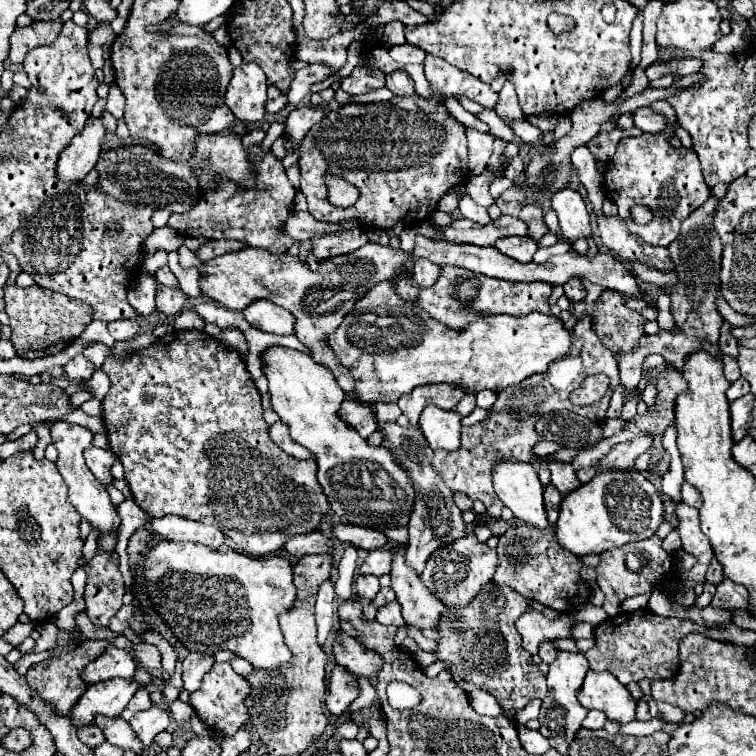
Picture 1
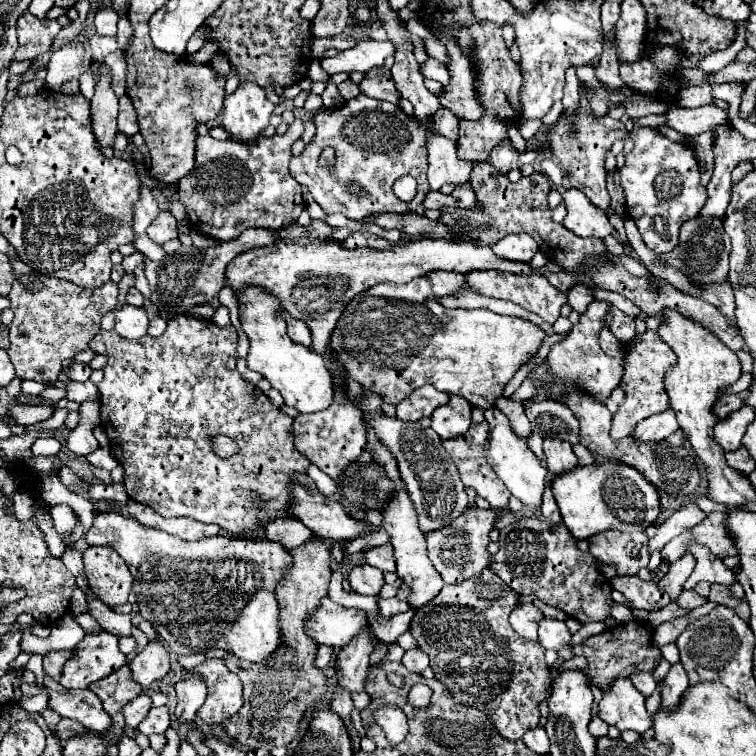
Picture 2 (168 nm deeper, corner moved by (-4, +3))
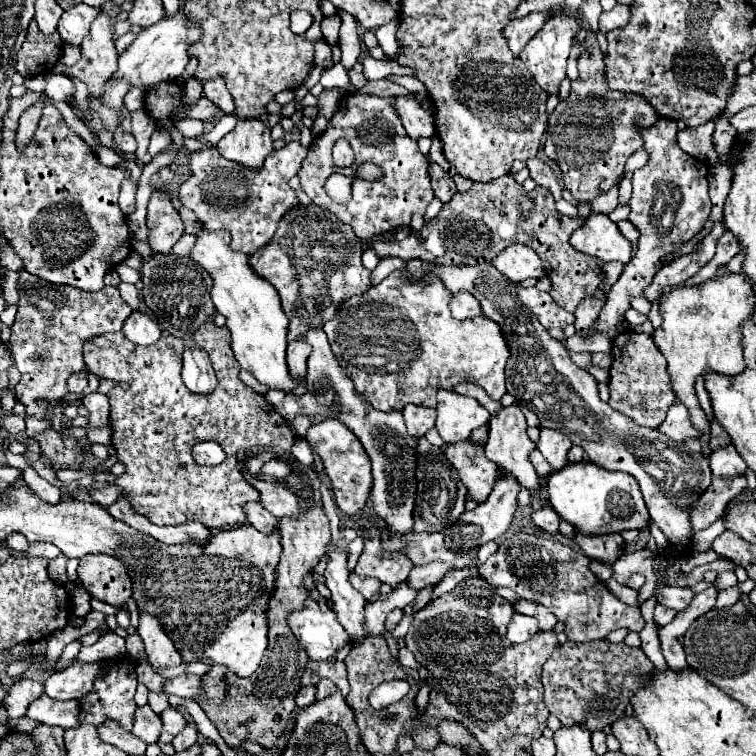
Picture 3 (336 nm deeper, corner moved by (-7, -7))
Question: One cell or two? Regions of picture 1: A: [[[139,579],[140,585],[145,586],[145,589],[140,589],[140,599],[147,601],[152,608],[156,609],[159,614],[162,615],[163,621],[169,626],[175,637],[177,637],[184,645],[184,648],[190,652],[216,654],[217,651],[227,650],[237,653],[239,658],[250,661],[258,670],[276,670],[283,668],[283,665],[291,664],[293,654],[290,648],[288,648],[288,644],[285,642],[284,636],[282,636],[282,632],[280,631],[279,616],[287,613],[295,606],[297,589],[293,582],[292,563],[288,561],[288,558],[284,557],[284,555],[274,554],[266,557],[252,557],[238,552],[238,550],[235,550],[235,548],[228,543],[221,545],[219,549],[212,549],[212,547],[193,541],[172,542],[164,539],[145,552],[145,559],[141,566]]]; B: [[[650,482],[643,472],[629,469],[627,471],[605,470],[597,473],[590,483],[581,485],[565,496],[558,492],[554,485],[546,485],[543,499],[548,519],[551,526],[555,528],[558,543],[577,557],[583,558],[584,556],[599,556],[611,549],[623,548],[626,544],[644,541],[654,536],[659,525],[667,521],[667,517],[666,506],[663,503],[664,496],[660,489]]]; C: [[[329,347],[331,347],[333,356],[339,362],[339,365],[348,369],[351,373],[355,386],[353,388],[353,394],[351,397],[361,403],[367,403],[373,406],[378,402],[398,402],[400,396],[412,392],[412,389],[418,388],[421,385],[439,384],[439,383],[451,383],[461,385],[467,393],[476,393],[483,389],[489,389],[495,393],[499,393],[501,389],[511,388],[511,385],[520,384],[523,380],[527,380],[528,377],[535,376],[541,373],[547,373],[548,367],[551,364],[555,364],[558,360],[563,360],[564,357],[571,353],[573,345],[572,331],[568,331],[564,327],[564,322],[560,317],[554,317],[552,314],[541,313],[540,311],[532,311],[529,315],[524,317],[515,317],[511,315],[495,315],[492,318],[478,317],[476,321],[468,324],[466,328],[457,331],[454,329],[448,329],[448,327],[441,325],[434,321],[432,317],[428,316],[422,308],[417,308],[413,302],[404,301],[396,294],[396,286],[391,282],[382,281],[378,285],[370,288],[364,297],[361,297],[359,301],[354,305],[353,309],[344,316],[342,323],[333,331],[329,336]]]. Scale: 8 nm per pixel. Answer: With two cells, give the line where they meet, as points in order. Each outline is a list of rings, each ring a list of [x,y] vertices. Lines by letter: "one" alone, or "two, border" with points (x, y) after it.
A: one
B: two, border (564, 496), (559, 511), (554, 526)
C: one

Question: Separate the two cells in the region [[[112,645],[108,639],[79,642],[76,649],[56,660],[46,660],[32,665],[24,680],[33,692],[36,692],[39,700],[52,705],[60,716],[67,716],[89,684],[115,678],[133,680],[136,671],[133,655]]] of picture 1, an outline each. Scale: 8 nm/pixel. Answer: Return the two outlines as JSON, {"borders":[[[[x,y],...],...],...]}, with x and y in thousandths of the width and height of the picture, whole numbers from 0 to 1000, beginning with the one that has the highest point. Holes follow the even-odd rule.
{"borders":[[[[143,845],[112,847],[104,849],[101,858],[85,865],[74,873],[61,873],[56,877],[42,880],[32,896],[34,905],[48,915],[52,926],[58,926],[69,933],[79,947],[89,947],[101,933],[106,921],[116,911],[116,902],[110,898],[110,889],[116,877],[126,874],[138,864],[139,858],[147,857],[149,852]]],[[[147,854],[139,858],[126,874],[114,880],[110,898],[119,906],[152,897],[176,899],[179,888],[179,872],[173,862]]]]}

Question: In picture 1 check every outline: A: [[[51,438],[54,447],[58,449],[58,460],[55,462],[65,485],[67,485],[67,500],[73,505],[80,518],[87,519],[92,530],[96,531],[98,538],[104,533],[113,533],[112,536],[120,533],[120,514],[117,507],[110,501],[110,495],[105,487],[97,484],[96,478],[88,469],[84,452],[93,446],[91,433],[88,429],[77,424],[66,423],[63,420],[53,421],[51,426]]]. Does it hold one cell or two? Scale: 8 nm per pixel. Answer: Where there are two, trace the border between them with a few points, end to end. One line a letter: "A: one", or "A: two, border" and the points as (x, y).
A: one

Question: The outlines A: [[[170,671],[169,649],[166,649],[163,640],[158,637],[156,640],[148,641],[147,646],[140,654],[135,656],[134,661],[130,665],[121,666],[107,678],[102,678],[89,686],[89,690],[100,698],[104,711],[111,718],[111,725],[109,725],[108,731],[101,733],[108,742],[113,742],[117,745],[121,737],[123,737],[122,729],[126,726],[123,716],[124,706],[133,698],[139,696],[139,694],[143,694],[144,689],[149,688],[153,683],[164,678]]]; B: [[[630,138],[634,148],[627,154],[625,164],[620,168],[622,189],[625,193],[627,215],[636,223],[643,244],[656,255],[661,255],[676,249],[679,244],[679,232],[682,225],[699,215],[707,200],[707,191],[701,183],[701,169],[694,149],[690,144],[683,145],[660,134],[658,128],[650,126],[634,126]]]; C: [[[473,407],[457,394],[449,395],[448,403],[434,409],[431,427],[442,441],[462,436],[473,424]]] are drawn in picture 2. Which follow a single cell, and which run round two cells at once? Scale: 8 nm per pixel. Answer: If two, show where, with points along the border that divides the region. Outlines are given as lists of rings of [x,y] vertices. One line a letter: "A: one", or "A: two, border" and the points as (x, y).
A: two, border (129, 665), (131, 677), (143, 689)
B: one
C: one

